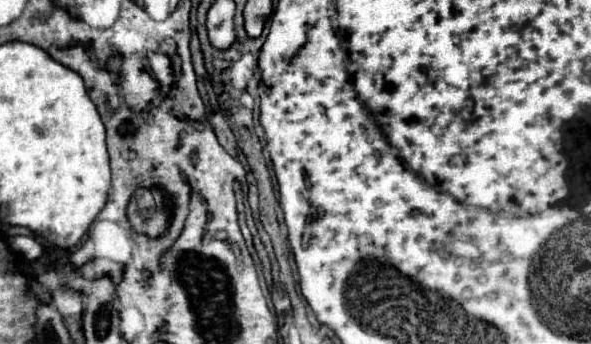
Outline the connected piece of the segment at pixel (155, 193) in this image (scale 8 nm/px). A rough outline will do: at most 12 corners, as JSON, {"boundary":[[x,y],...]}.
{"boundary":[[139,187],[127,217],[137,233],[163,235],[171,217],[159,187]]}

